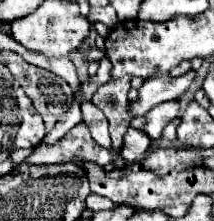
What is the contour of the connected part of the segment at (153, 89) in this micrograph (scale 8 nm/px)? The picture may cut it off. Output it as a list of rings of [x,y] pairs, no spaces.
[[[195,71],[179,79],[171,79],[169,75],[155,75],[151,79],[145,79],[145,83],[139,87],[137,99],[129,103],[131,117],[141,117],[147,111],[151,111],[155,105],[177,99],[181,93],[189,89],[193,79],[195,79]]]

